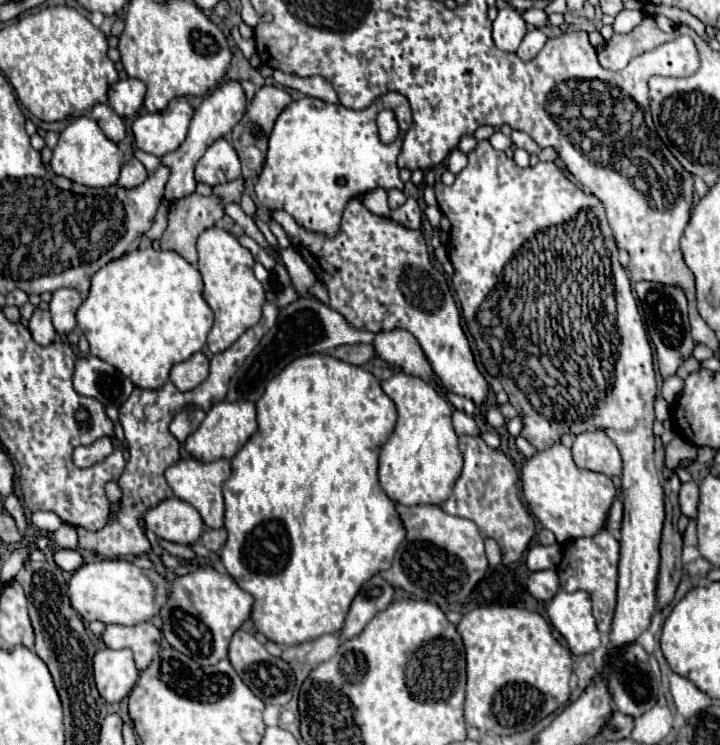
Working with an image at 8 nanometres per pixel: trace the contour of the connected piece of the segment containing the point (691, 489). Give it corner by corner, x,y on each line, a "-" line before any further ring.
685,482
681,484
681,492
679,492
679,504
681,504
681,512
689,518
695,518
697,514
697,502
699,502
699,486
697,482

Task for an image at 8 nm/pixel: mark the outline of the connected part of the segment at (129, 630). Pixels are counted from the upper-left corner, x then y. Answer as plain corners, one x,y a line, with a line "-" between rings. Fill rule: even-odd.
141,622
135,626
117,626
111,624
103,632
103,644
109,648
129,648
135,654
135,664
139,670
145,670
161,644
161,630
151,622

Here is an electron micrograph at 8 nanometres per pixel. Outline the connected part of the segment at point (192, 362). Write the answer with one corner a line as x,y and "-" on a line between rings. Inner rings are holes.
203,352
193,354
189,360
179,362
171,368
171,382
179,392
189,392
197,388
209,374
209,360

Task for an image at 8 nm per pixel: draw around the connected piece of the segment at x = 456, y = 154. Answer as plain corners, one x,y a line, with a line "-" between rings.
453,150
447,158
447,168
453,172
453,174
459,174
463,168
467,166
467,156
461,152
461,150

